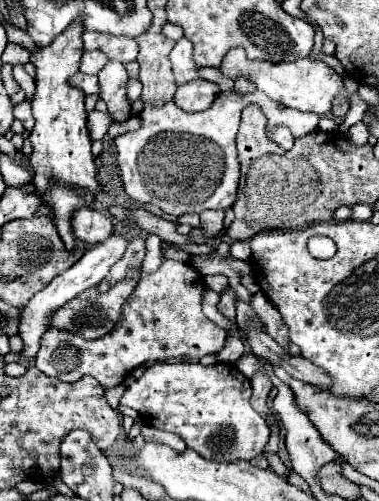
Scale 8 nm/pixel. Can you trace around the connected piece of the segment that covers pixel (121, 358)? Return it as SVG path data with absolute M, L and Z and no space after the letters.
M164 259L158 271L140 271L138 285L122 305L122 319L110 333L96 341L84 341L80 333L48 329L40 341L36 367L48 377L56 377L66 383L76 383L84 375L90 375L108 389L122 383L132 369L148 361L184 355L200 359L208 353L218 353L226 345L226 331L204 317L200 307L204 291L204 277L190 263Z

